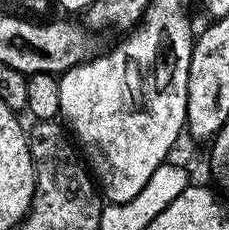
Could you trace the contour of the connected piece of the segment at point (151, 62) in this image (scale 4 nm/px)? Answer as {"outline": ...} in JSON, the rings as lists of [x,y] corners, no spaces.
{"outline":[[[188,19],[182,20],[180,30],[170,29],[168,27],[146,29],[144,25],[136,25],[125,35],[128,36],[126,36],[113,51],[106,52],[107,50],[105,50],[103,53],[97,54],[95,59],[90,59],[86,63],[72,66],[59,76],[59,118],[64,121],[69,121],[68,119],[73,118],[72,125],[75,129],[73,129],[75,142],[79,144],[81,148],[93,147],[94,151],[92,156],[87,156],[86,163],[90,168],[91,174],[94,176],[95,182],[98,184],[99,190],[102,192],[103,198],[107,200],[109,204],[130,201],[132,198],[138,196],[138,193],[142,192],[142,187],[146,185],[146,181],[149,181],[154,171],[171,156],[168,154],[171,153],[172,146],[179,141],[180,131],[182,135],[188,121],[188,110],[186,109],[186,101],[188,100],[188,70],[190,69],[190,57],[192,56],[192,45],[194,42],[194,30],[192,31],[191,21]]]}

